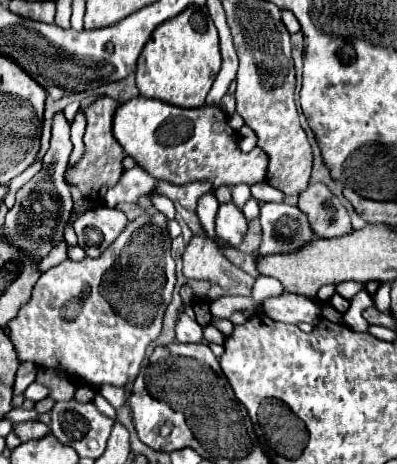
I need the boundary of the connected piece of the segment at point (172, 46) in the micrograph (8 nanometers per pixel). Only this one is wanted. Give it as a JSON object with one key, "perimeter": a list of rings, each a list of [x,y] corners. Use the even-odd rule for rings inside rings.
{"perimeter":[[[190,5],[154,29],[138,59],[136,85],[142,97],[160,99],[178,107],[200,107],[220,71],[220,63],[220,39],[208,15],[208,7]]]}

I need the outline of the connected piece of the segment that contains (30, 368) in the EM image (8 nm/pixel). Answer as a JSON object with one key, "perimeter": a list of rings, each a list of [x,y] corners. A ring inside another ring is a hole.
{"perimeter":[[[21,362],[16,373],[16,378],[13,387],[13,394],[22,393],[32,382],[35,381],[37,367],[30,362]]]}

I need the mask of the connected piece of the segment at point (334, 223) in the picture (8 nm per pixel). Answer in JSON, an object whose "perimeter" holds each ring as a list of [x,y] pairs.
{"perimeter":[[[310,183],[308,189],[302,191],[298,207],[302,213],[306,213],[308,223],[318,237],[326,239],[354,231],[346,209],[322,183]]]}

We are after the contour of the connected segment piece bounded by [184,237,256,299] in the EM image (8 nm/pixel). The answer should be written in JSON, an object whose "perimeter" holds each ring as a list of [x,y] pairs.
{"perimeter":[[[192,237],[184,251],[184,277],[206,279],[212,283],[208,299],[222,295],[251,295],[254,277],[234,267],[208,237]]]}

